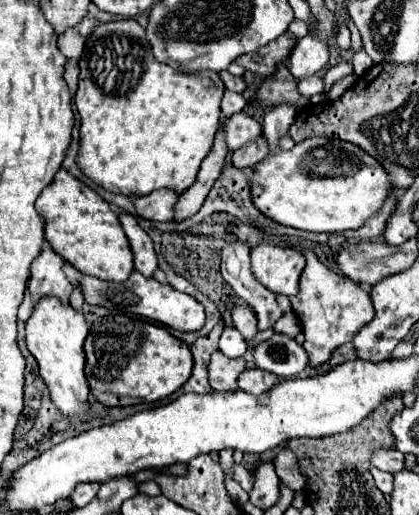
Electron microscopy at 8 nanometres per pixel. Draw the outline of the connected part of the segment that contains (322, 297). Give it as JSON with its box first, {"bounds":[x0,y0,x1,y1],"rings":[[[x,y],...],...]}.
{"bounds":[284,235,374,367],"rings":[[[284,235],[284,239],[294,245],[300,247],[304,257],[306,257],[306,267],[302,271],[300,277],[300,291],[298,295],[290,297],[292,301],[292,311],[296,313],[302,333],[304,333],[304,343],[302,347],[308,351],[310,357],[310,365],[318,367],[320,363],[330,359],[330,353],[338,347],[344,345],[352,339],[352,335],[372,319],[374,315],[374,307],[370,301],[370,295],[352,279],[338,275],[334,271],[330,271],[316,255],[314,247],[318,245],[316,241],[310,239],[302,239],[302,237],[290,237]]]}

